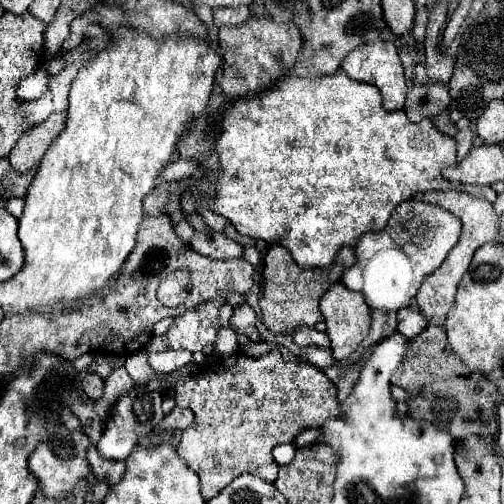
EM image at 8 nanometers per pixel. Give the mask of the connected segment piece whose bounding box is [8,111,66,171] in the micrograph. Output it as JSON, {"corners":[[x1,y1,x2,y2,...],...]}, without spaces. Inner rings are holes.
{"corners":[[66,111,52,113,46,121,28,129,28,133,24,133,16,141,16,145,8,155,12,167,18,171,28,171,34,165,38,167,46,149,52,145,52,141,60,135,64,127,66,127]]}

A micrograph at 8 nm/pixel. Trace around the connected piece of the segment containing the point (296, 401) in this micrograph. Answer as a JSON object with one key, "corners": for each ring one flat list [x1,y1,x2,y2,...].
{"corners":[[277,348,260,357,248,357,246,353,236,351,226,359,214,357,204,365,198,365,188,377,176,383,174,401,178,407,194,411,194,423,184,431,178,455,198,473,200,493,204,499,218,495,242,473,252,473,272,483,278,475,278,463,272,457,272,449,280,443,292,443,302,429,320,427,324,421,334,419,340,411,336,387,330,383,326,373,308,361,284,361]]}

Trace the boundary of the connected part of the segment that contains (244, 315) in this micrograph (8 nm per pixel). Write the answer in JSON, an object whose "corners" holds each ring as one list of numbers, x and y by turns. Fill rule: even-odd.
{"corners":[[242,303,234,307,234,315,228,321,228,327,236,333,248,335,252,341,260,341,260,333,256,329,256,313,248,303]]}

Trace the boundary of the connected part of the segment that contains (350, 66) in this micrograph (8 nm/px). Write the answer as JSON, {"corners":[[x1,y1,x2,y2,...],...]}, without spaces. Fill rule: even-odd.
{"corners":[[374,41,368,45,360,45,354,51,350,51,344,61,342,61,342,69,356,81,362,83,372,83,380,89,382,93,382,105,388,111,396,111,404,107,404,99,406,99,406,83,404,83,404,71,402,71,402,63,398,57,398,51,394,47,394,43,390,41]]}

